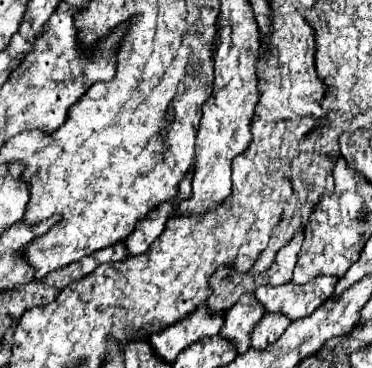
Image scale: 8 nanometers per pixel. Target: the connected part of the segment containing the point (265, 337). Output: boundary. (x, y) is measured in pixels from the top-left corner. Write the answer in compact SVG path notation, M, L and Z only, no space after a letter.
M265 314L261 318L261 322L255 326L251 346L255 350L265 350L269 344L273 344L281 338L281 334L287 330L289 324L291 324L291 320L283 320L283 316L267 316Z

